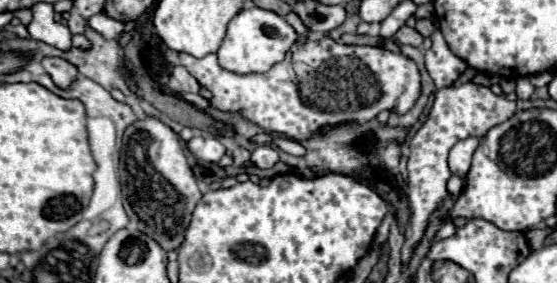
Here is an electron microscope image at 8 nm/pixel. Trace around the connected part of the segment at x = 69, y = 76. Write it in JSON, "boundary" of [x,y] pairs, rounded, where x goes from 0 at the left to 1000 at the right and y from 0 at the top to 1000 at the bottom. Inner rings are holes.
{"boundary":[[[77,201],[74,216],[81,258],[92,265],[92,279],[106,300],[106,307],[124,307],[135,279],[138,279],[138,244],[135,230],[127,230],[124,216],[110,208],[110,201]]]}

